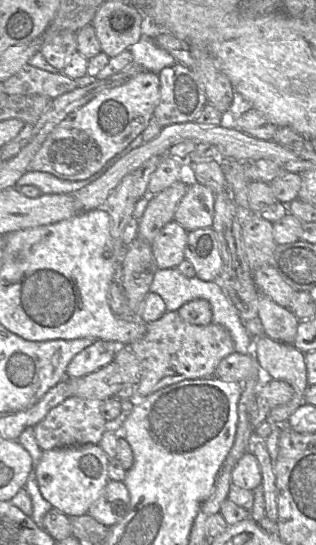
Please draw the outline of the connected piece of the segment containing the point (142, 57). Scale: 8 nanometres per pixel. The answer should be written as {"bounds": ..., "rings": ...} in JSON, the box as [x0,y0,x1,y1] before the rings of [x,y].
{"bounds":[129,33,177,74],"rings":[[[145,33],[129,50],[133,55],[135,64],[141,65],[147,71],[156,74],[159,74],[165,67],[170,67],[177,63],[169,52],[157,46],[154,39]]]}

